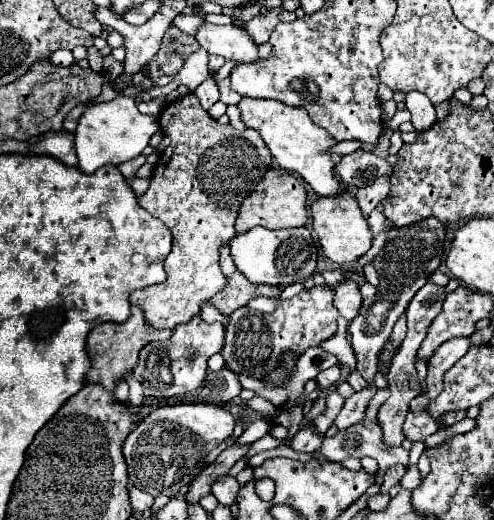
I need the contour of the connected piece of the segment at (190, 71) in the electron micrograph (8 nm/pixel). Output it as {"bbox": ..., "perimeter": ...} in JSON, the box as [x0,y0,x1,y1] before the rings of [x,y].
{"bbox":[153,49,210,91],"perimeter":[[[198,49],[196,53],[192,53],[184,67],[178,71],[178,75],[174,76],[161,76],[160,78],[153,80],[154,85],[165,86],[174,79],[178,79],[184,87],[188,87],[190,91],[194,91],[202,81],[206,81],[210,77],[210,71],[208,71],[208,53]]]}

